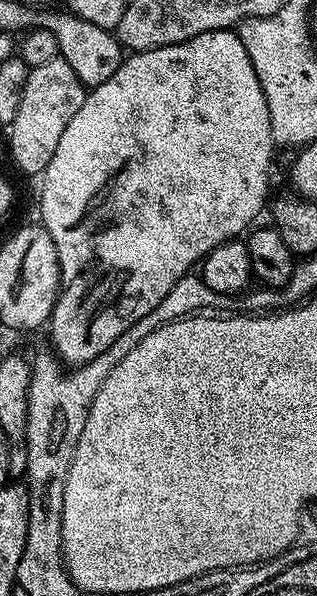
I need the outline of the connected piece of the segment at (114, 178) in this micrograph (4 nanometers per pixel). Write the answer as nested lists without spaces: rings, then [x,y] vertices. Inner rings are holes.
[[[230,28],[197,34],[197,38],[189,38],[173,46],[131,52],[120,62],[117,70],[113,70],[113,78],[109,78],[109,82],[101,82],[101,86],[88,91],[81,110],[73,114],[69,126],[65,126],[65,134],[61,134],[61,142],[57,142],[53,162],[49,162],[41,174],[43,193],[39,196],[39,212],[43,215],[41,223],[57,246],[59,259],[59,297],[55,299],[49,321],[51,344],[67,366],[87,364],[97,358],[97,354],[109,350],[109,346],[113,346],[113,342],[117,342],[117,338],[121,338],[121,334],[125,334],[137,318],[145,318],[153,306],[159,305],[161,298],[177,286],[180,278],[194,269],[191,268],[194,264],[196,267],[217,245],[242,237],[256,223],[254,220],[258,218],[259,211],[262,208],[264,211],[269,200],[267,183],[271,180],[271,151],[276,151],[276,148],[271,138],[269,106],[265,102],[257,70],[253,70],[253,62],[249,62],[249,53],[241,43],[238,31]]]

